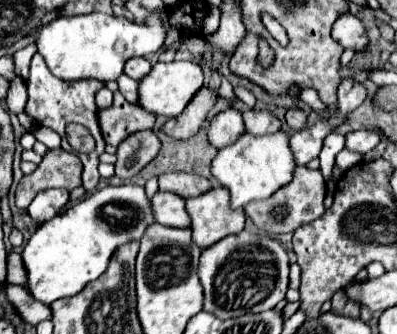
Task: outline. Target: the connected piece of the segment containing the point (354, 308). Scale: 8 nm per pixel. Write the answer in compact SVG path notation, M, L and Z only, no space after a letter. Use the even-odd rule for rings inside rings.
M342 290L336 292L336 296L332 296L332 312L348 318L360 318L360 306L356 302L350 302Z

